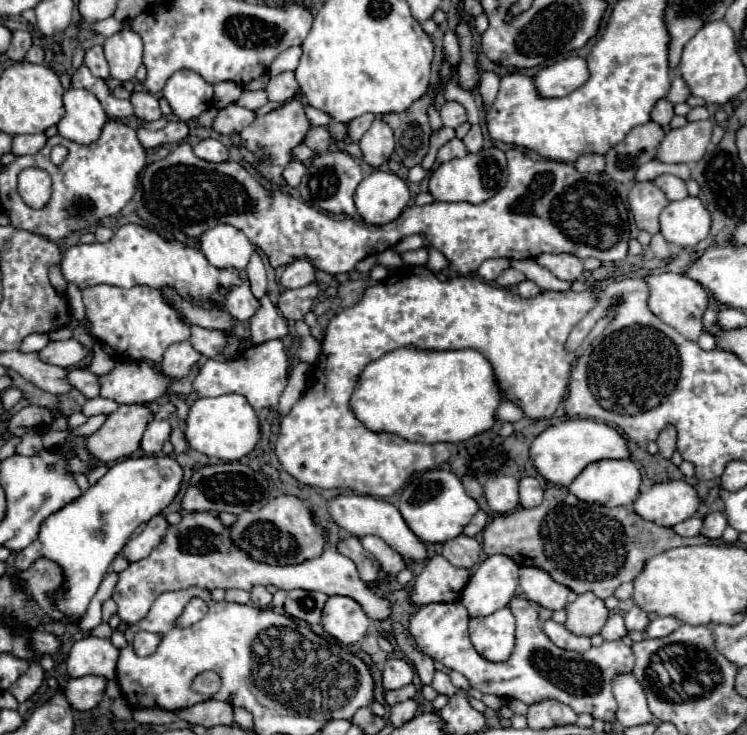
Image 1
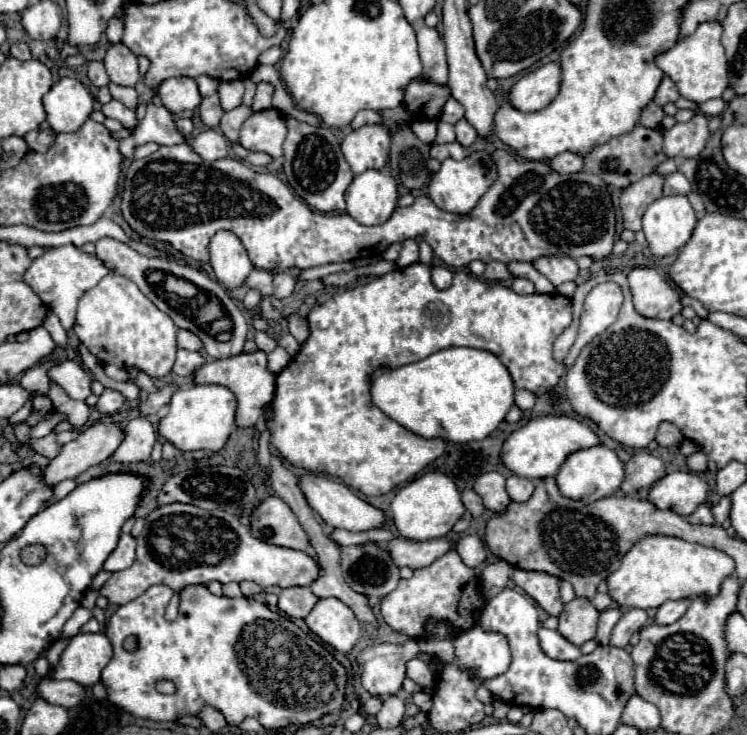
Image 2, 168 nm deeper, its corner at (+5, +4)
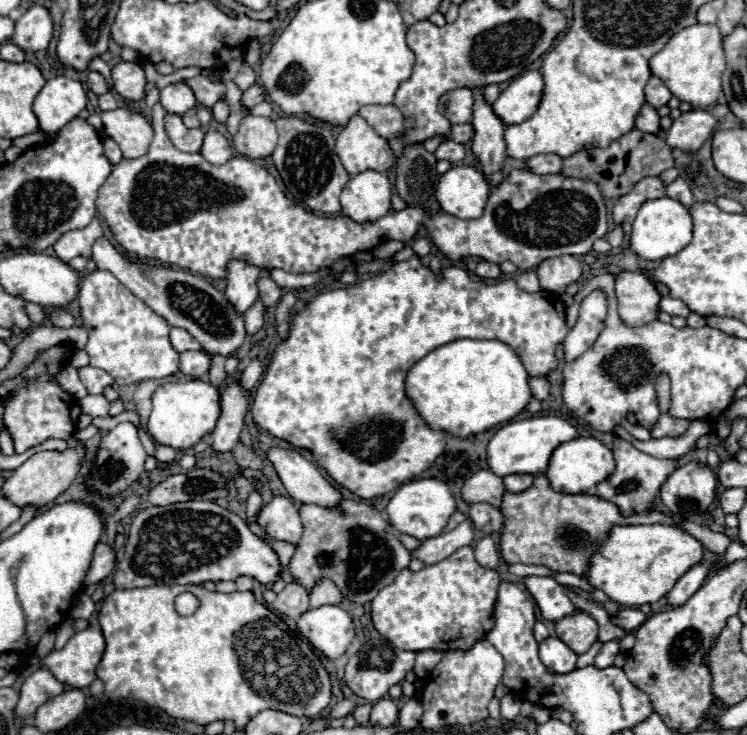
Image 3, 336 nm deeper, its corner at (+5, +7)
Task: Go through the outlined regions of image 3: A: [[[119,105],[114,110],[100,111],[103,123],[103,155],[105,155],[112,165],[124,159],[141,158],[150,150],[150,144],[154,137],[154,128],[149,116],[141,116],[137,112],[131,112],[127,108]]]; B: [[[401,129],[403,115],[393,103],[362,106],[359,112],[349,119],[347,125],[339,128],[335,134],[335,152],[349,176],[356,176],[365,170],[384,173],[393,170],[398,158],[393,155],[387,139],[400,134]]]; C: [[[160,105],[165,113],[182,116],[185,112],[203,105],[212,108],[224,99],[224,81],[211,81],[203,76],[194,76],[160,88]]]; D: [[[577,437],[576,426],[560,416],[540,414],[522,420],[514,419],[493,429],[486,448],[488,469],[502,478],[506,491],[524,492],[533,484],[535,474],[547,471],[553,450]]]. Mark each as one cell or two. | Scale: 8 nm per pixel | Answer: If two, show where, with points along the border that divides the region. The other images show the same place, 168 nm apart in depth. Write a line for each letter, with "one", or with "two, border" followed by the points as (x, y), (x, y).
A: two, border (103, 136), (108, 136), (116, 143), (124, 158)
B: two, border (358, 112), (379, 135), (386, 139)
C: two, border (181, 81), (192, 91), (198, 104)
D: two, border (534, 474), (510, 473), (502, 478)

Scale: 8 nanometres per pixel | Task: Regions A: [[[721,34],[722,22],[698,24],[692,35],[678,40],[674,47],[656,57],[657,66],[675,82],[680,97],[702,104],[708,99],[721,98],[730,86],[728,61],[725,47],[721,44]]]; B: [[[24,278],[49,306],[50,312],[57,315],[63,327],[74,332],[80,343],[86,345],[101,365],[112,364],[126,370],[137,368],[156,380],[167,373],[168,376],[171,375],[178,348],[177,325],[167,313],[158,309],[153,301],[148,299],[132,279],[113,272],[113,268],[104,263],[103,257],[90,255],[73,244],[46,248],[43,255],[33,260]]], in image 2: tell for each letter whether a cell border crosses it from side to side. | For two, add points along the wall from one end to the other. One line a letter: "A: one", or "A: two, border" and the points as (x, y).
A: one
B: two, border (114, 272), (104, 276), (78, 299), (75, 309), (75, 320), (71, 330)

